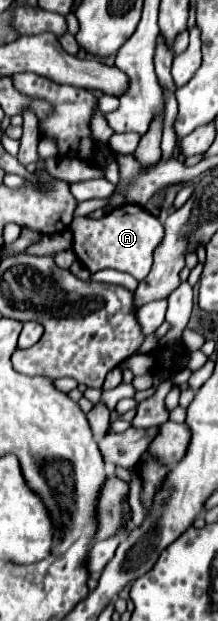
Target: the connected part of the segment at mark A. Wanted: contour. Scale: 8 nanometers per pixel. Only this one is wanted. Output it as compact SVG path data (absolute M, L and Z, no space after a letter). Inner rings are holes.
M135 204L117 206L111 212L107 212L101 220L75 218L71 222L71 232L73 232L73 252L89 272L113 268L119 272L127 272L137 280L143 280L149 274L153 264L153 250L163 238L161 222L145 208Z

